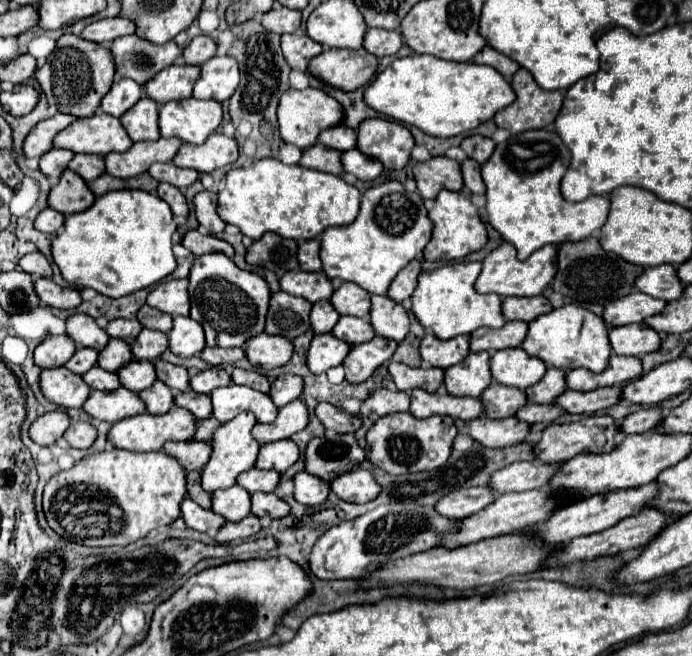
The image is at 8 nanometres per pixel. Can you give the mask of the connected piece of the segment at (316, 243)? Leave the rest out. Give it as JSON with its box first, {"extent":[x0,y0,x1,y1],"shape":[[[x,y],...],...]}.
{"extent":[298,238,322,272],"shape":[[[318,238],[308,240],[308,242],[300,242],[300,246],[298,246],[300,268],[306,270],[306,272],[322,270],[322,262],[320,262],[318,252],[320,252],[320,240]]]}

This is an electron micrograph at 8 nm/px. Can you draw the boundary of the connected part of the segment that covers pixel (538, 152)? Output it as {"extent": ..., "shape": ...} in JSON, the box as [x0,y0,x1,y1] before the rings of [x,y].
{"extent":[482,130,608,260],"shape":[[[532,130],[524,132],[520,136],[512,136],[508,142],[498,144],[494,154],[486,164],[482,164],[482,180],[486,184],[486,222],[506,240],[512,244],[518,252],[518,258],[524,260],[538,248],[546,244],[562,244],[562,242],[580,242],[604,226],[608,218],[608,198],[590,196],[584,202],[564,202],[560,194],[560,180],[568,170],[570,154],[564,142],[560,142],[560,136],[554,130]]]}

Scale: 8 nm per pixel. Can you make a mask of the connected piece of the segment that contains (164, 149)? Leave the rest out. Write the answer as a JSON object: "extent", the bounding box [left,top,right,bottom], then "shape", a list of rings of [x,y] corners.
{"extent":[104,138,180,178],"shape":[[[160,138],[156,142],[136,142],[126,152],[104,156],[106,174],[114,178],[132,178],[146,172],[154,162],[172,162],[180,148],[178,138]]]}

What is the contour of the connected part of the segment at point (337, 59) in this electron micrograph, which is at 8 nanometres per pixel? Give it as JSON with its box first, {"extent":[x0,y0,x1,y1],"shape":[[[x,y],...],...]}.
{"extent":[308,48,378,92],"shape":[[[364,48],[360,50],[324,50],[308,64],[308,72],[324,84],[352,92],[368,84],[376,72],[378,58],[372,58]]]}

